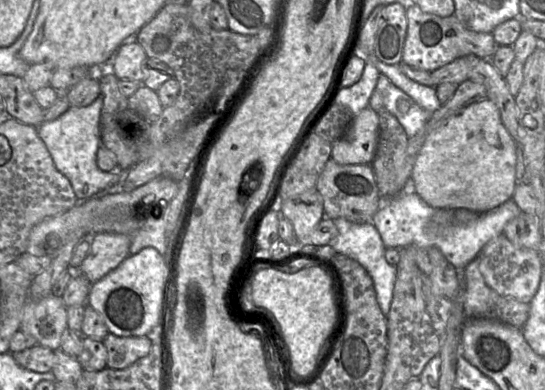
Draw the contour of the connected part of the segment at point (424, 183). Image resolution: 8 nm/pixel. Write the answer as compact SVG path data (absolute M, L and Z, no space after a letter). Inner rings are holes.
M489 98L474 102L427 135L412 170L410 188L434 209L466 209L478 214L490 212L513 196L517 184L516 145L501 121L497 105Z

